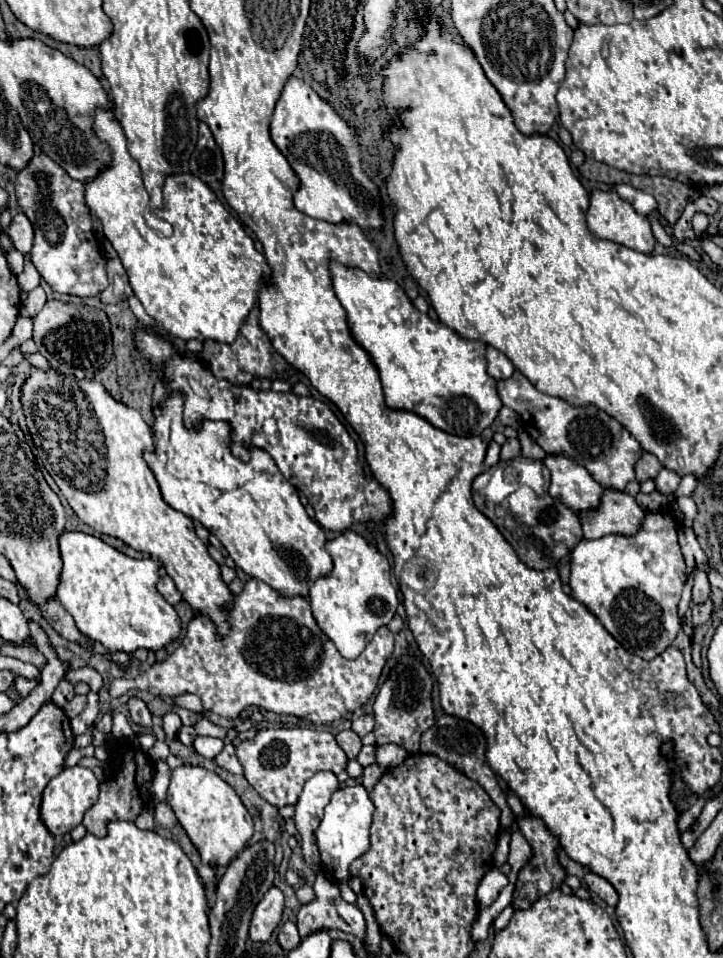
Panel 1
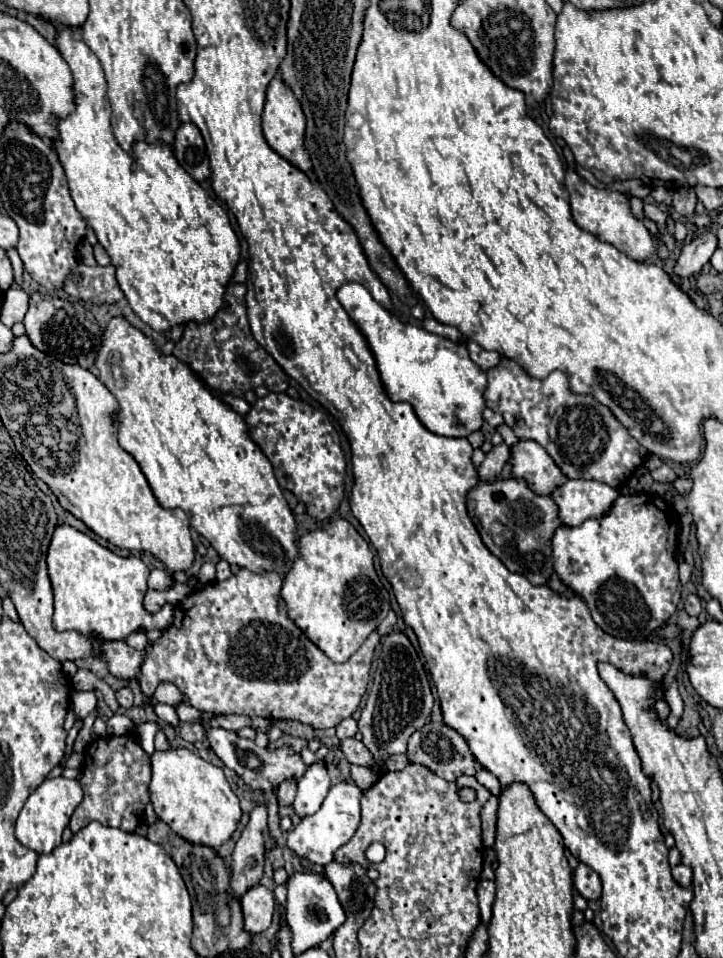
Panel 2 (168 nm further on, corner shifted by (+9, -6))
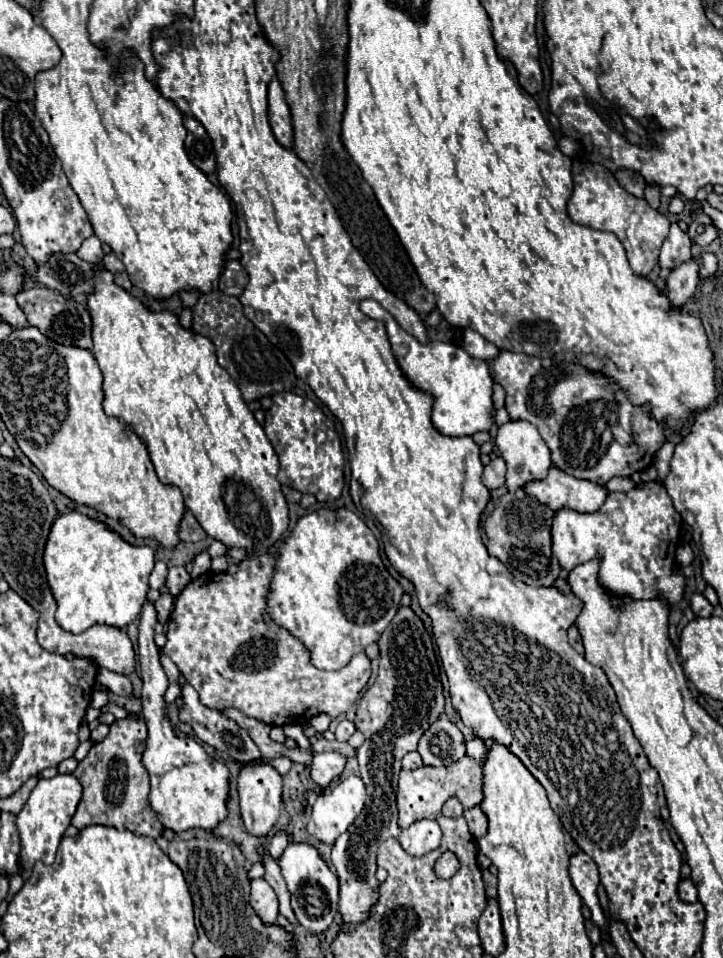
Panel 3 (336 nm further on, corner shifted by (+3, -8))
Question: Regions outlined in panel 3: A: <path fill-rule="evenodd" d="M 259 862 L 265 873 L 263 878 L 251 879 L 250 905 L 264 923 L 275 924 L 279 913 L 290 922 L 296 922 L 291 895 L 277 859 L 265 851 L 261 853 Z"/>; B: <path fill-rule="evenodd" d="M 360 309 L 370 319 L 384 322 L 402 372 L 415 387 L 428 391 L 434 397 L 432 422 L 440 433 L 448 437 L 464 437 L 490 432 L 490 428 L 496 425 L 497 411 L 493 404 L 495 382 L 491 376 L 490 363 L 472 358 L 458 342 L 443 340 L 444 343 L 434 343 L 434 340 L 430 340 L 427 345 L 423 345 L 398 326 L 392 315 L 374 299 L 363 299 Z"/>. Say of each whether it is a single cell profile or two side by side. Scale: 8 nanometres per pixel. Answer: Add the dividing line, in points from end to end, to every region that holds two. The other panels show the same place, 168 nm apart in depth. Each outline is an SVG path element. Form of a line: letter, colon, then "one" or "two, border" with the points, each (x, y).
A: two, border (262, 878), (275, 893), (279, 912)
B: one

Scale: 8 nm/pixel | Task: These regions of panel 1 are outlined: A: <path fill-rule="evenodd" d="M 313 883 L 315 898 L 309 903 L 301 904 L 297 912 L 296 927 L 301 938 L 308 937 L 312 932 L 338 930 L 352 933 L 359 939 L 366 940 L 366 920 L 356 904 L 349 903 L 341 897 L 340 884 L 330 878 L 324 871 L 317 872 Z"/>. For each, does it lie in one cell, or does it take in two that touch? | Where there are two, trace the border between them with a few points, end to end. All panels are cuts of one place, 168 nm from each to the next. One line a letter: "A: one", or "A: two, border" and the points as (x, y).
A: one

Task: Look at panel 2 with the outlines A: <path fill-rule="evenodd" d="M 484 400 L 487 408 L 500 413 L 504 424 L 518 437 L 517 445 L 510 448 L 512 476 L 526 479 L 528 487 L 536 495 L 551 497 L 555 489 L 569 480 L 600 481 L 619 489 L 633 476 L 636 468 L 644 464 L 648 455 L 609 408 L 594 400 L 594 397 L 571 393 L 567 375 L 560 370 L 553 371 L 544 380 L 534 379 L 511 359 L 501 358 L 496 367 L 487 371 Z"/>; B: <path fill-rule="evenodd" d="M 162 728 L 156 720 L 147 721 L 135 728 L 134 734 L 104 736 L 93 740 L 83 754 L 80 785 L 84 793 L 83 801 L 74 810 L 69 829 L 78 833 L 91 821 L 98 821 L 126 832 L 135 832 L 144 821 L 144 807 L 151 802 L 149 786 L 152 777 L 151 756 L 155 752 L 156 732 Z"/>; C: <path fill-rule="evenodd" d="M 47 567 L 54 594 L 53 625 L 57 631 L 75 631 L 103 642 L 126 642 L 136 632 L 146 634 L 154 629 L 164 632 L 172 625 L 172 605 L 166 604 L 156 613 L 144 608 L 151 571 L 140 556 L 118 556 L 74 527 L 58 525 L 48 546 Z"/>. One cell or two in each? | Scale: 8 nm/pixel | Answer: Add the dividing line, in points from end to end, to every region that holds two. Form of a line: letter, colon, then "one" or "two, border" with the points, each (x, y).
A: two, border (518, 440), (535, 440), (568, 480)
B: two, border (133, 734), (136, 736), (139, 746), (150, 756)
C: one

